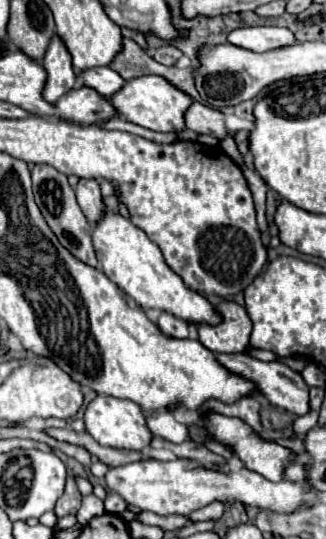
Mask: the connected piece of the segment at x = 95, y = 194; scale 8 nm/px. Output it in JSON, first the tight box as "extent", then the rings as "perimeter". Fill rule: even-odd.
{"extent":[76,179,106,225],"perimeter":[[[80,179],[78,187],[76,187],[76,197],[78,197],[78,205],[82,207],[90,225],[98,223],[104,217],[106,205],[102,199],[100,187],[94,179]]]}

